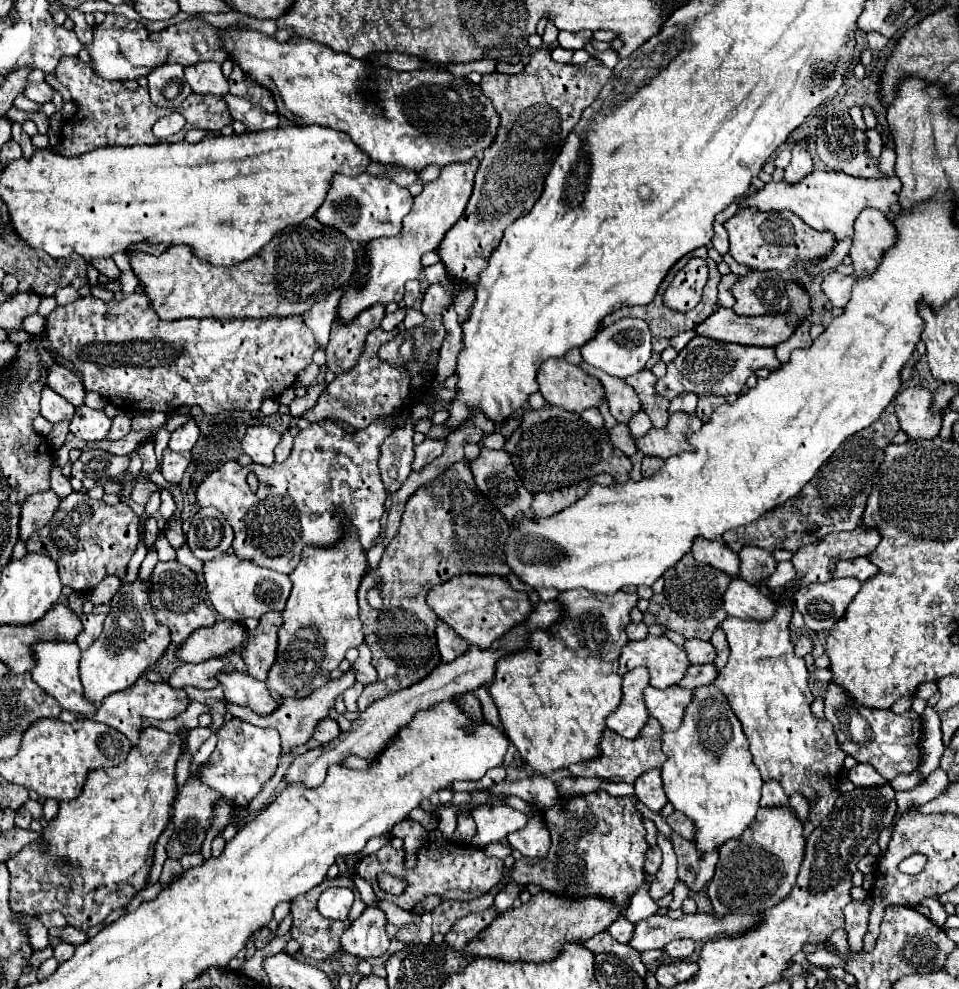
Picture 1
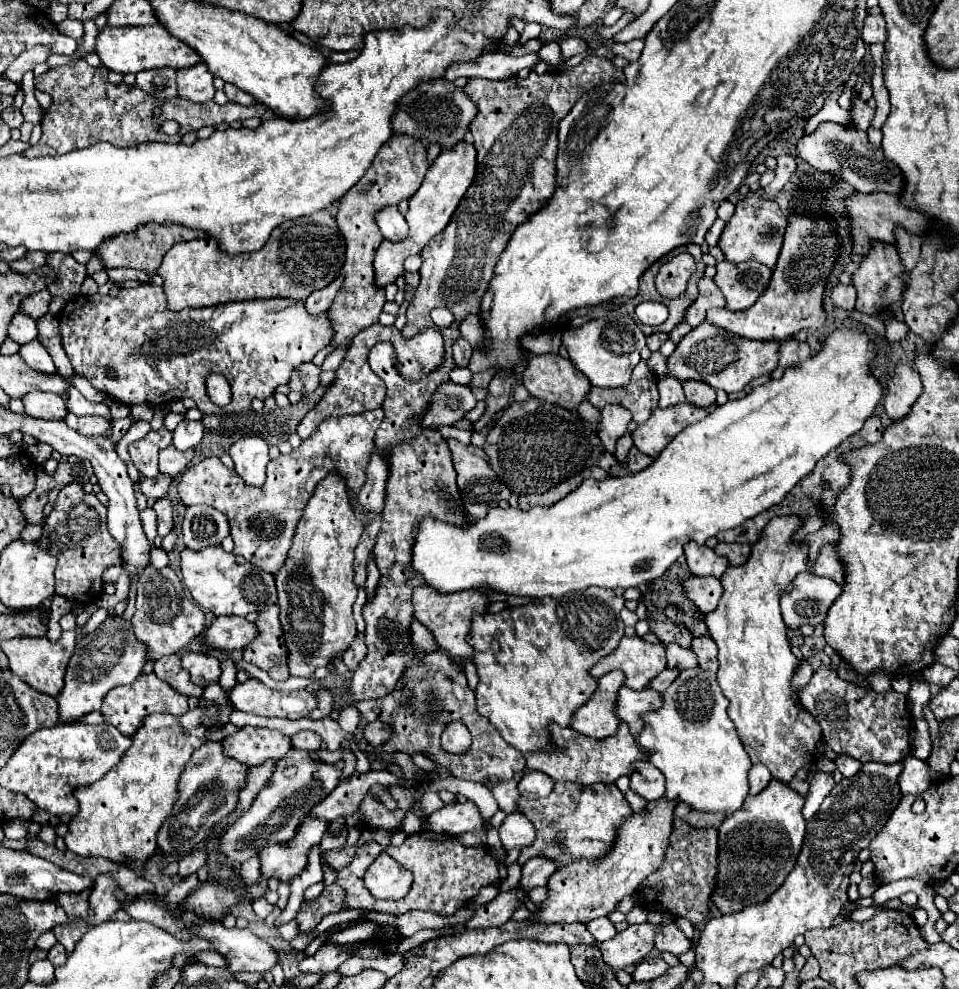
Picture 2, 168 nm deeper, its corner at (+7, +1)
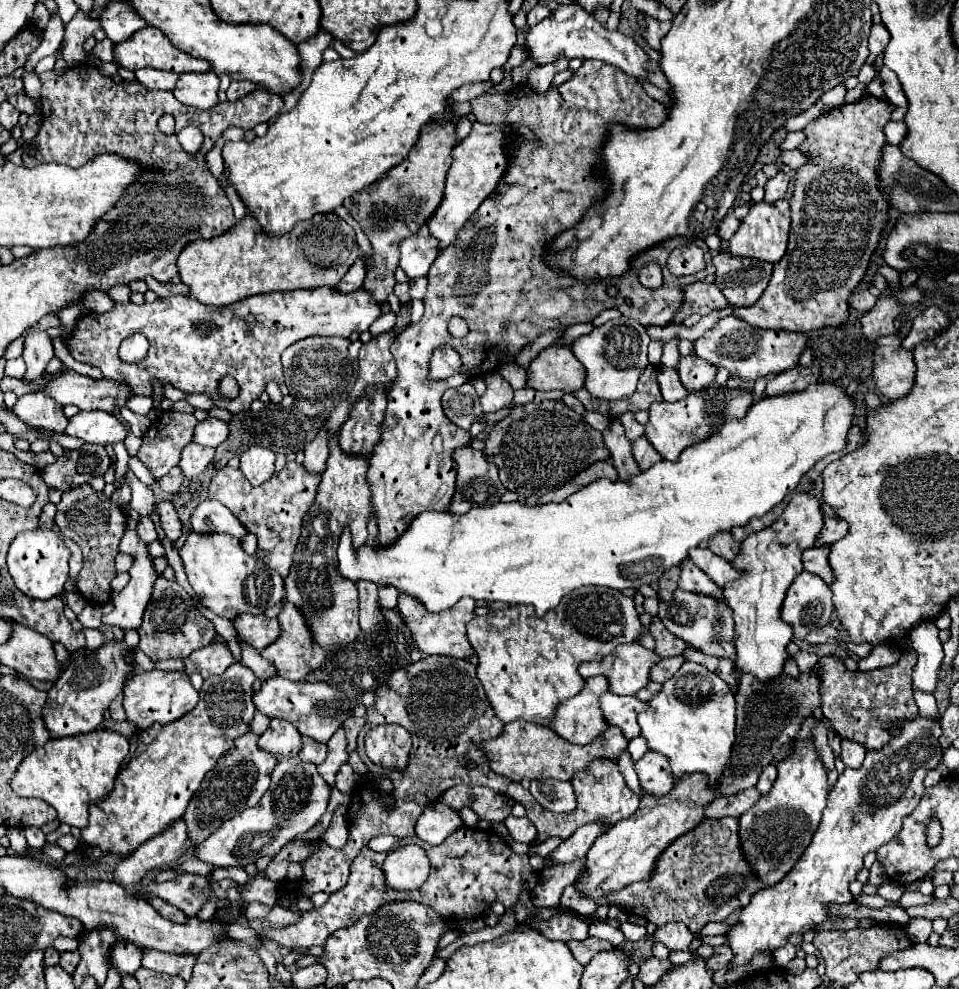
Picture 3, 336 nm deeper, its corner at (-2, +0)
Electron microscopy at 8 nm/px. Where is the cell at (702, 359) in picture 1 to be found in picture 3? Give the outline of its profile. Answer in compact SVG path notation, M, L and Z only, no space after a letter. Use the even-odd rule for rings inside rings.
M737 316L721 318L711 330L707 330L695 342L695 354L713 366L723 366L731 372L733 378L741 380L759 380L771 372L779 374L791 370L799 364L799 356L807 346L807 334L801 332L781 332L781 330L761 330L755 328Z

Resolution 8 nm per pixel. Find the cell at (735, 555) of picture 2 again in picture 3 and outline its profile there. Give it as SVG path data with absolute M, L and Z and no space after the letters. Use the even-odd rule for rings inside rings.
M719 532L717 536L711 536L711 538L707 540L707 544L709 544L709 550L711 550L711 552L719 554L721 558L725 558L725 560L729 560L729 562L737 556L739 546L741 546L739 542L733 540L733 536L731 536L729 532Z

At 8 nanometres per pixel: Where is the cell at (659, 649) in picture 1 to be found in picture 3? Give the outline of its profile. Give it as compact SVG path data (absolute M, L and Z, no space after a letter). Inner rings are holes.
M637 642L617 646L609 656L599 662L581 662L579 674L583 678L603 674L609 680L609 692L635 694L649 682L649 668L659 662L653 650Z

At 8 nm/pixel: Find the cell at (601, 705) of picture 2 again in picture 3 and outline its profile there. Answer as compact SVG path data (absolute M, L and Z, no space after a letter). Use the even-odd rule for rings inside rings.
M605 676L587 678L583 690L577 696L557 706L549 728L573 744L587 744L595 740L595 736L607 728L599 708L599 696L603 692L607 692Z

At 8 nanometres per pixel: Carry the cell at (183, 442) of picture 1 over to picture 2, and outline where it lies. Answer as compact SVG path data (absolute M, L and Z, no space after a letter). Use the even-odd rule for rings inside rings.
M184 419L176 429L174 429L174 439L172 439L172 445L178 449L178 451L186 451L186 449L192 449L200 443L204 435L204 427L200 421L188 421Z

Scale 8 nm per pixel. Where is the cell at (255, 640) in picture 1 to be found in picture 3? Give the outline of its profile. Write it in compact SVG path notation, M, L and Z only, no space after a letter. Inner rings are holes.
M287 602L279 616L277 616L279 624L281 624L281 636L277 642L273 642L271 646L267 646L265 650L261 650L261 656L267 658L271 664L275 664L277 668L277 674L283 676L283 678L289 678L289 680L303 680L305 674L309 674L311 670L319 668L323 662L325 662L325 650L315 642L303 614L299 612L299 608L291 602Z

